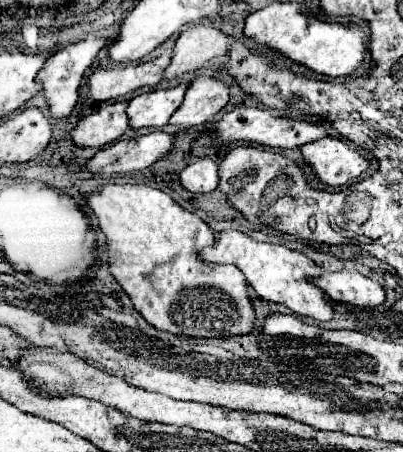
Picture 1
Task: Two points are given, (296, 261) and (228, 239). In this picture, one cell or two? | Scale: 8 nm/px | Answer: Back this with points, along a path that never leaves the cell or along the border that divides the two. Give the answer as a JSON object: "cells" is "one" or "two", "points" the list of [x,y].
{"cells":"one","points":[[291,259],[259,253]]}

